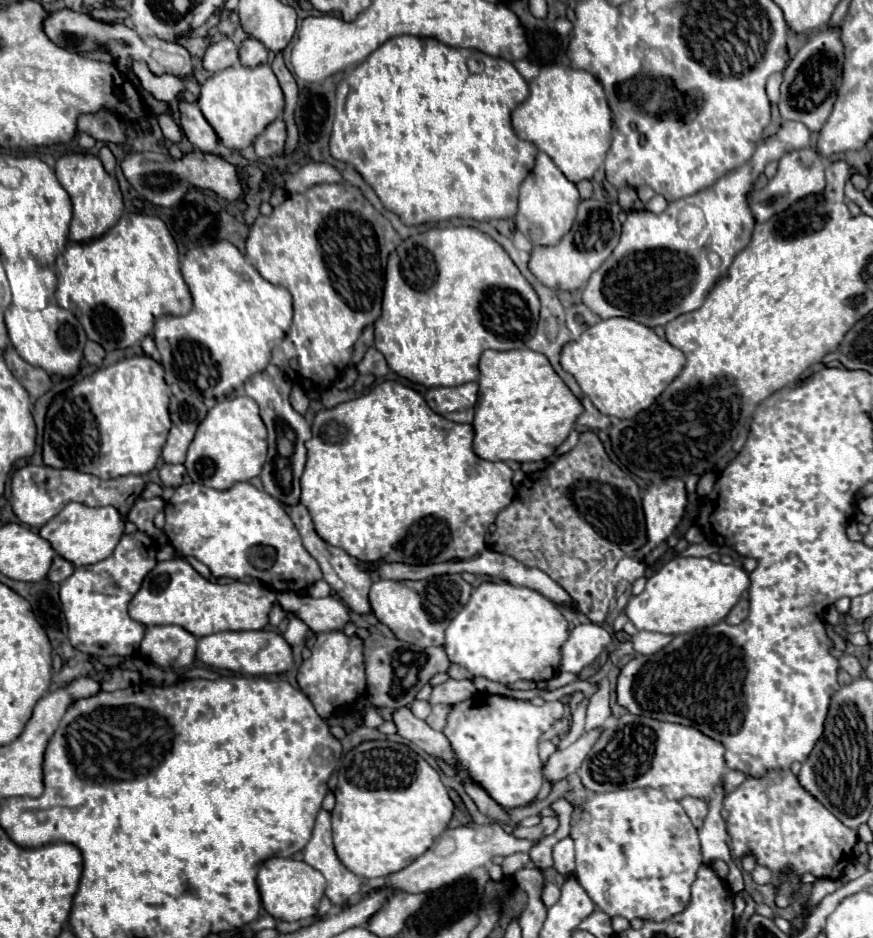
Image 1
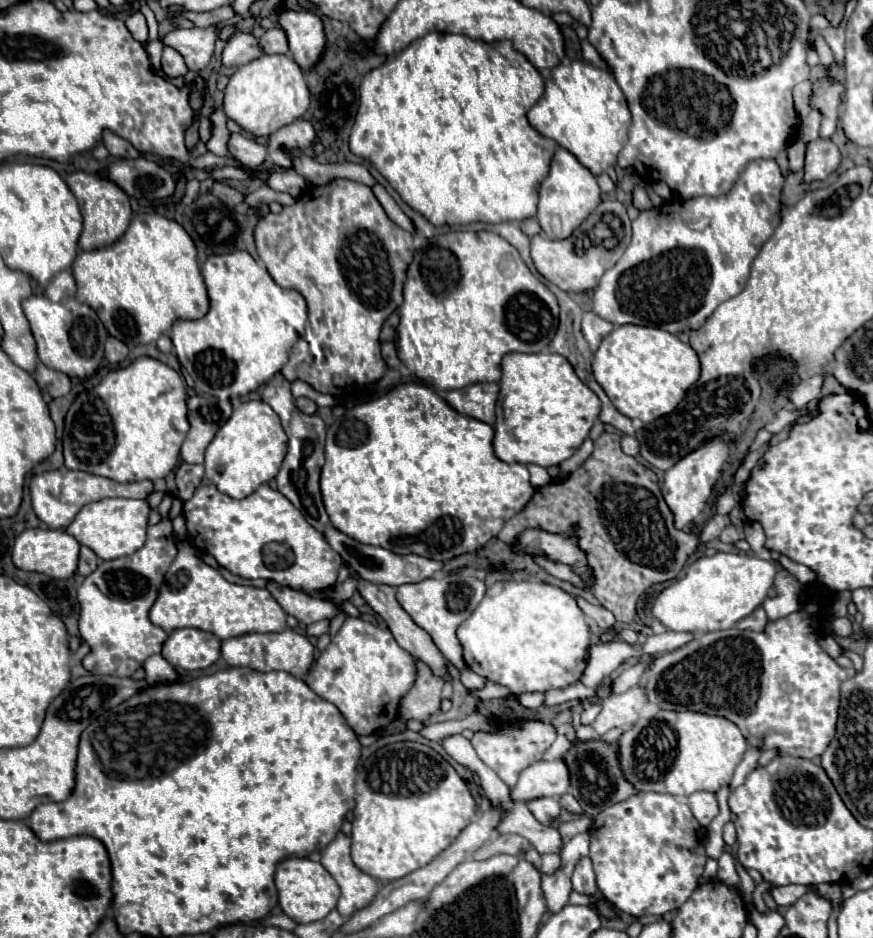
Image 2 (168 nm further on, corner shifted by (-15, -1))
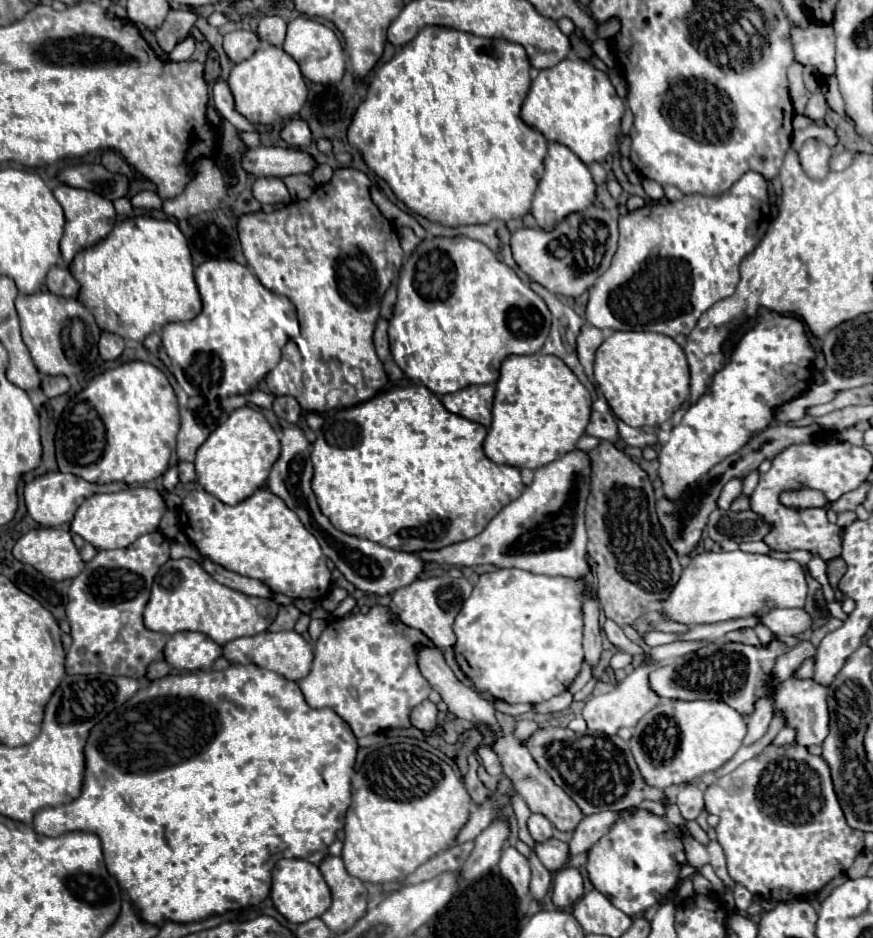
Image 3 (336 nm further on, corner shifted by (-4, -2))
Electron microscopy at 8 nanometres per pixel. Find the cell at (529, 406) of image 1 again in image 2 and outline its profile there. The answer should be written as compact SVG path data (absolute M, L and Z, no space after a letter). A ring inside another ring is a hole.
M507 353L503 357L501 369L503 369L503 377L499 381L500 392L496 404L493 439L495 455L505 463L523 463L523 465L535 463L545 469L551 465L561 465L589 437L589 429L593 427L601 411L599 397L575 375L571 363L563 355Z

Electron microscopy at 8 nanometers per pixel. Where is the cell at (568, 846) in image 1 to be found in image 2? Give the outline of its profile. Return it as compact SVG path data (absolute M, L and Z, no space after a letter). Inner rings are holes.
M583 857L573 875L571 875L571 883L573 883L573 891L577 893L585 893L585 895L591 895L597 891L597 883L595 883L595 871L591 867L591 859L589 857Z

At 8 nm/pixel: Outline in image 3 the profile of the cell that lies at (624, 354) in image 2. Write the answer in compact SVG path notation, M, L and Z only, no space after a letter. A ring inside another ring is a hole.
M612 332L596 350L594 378L608 406L628 426L662 426L690 394L684 350L672 338L656 332Z

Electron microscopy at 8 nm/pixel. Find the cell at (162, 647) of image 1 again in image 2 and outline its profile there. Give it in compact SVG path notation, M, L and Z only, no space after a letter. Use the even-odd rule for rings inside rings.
M177 629L165 641L161 655L177 669L205 669L221 657L221 641L201 629Z

